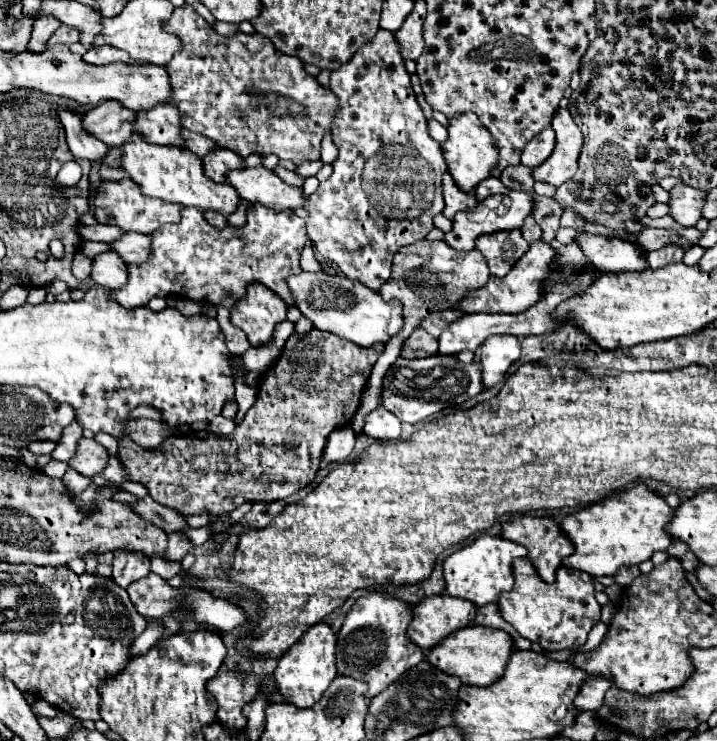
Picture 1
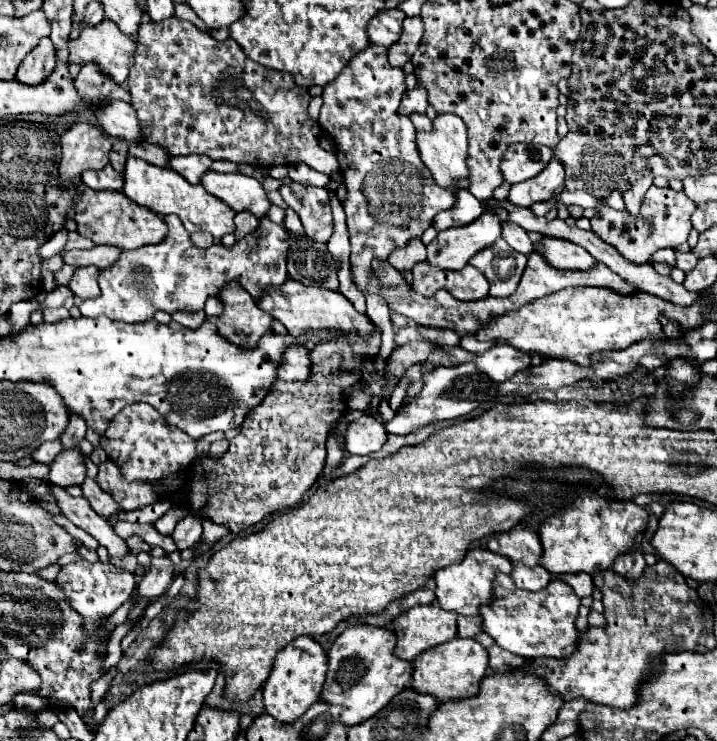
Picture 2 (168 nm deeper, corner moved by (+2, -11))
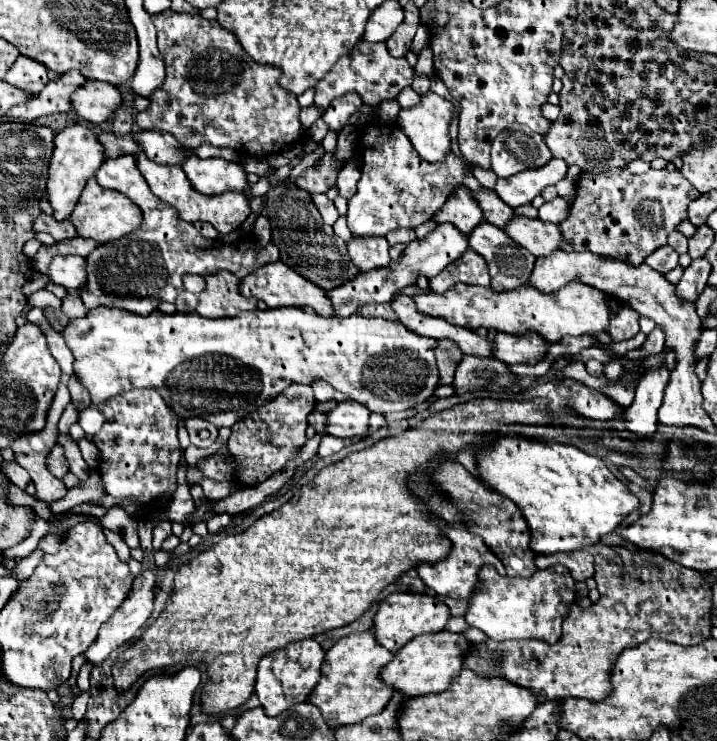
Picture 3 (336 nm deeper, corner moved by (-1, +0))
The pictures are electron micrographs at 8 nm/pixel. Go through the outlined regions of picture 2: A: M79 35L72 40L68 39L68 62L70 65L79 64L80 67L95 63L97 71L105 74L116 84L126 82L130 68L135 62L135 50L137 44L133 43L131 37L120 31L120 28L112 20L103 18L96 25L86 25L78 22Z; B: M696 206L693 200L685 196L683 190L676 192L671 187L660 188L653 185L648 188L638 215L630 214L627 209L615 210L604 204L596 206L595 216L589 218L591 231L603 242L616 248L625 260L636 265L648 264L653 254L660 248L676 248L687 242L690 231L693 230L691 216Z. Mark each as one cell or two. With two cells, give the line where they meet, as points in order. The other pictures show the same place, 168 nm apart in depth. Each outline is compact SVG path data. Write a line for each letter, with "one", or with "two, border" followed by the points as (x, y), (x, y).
A: one
B: one

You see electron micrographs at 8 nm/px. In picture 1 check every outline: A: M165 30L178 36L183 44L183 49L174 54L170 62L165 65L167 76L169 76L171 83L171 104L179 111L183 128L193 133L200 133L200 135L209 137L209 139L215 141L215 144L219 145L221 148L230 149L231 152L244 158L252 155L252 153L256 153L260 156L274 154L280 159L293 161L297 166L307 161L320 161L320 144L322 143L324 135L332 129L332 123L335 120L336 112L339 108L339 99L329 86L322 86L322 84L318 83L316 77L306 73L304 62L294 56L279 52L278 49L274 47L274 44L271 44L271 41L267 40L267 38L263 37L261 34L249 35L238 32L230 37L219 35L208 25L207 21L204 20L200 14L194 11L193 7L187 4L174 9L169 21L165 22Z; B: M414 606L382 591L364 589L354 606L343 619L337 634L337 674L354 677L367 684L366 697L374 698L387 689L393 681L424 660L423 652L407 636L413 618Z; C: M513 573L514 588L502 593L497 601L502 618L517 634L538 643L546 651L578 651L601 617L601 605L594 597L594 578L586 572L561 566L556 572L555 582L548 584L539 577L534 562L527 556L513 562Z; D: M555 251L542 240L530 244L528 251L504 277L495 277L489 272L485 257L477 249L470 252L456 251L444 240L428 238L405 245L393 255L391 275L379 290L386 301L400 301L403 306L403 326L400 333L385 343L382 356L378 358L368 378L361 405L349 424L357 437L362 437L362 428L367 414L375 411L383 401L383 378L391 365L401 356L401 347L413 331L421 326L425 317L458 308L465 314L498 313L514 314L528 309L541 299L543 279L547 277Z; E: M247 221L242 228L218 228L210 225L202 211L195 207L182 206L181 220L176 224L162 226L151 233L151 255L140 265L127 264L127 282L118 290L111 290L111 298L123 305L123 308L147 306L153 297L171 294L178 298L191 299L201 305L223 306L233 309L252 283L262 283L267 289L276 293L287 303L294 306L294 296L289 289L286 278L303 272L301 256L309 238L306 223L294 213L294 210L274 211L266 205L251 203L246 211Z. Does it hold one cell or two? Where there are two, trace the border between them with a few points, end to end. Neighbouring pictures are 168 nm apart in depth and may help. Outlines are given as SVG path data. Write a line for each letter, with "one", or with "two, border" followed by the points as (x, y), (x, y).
A: one
B: one
C: one
D: two, border (491, 275), (479, 288), (471, 289), (456, 305), (457, 307)
E: one

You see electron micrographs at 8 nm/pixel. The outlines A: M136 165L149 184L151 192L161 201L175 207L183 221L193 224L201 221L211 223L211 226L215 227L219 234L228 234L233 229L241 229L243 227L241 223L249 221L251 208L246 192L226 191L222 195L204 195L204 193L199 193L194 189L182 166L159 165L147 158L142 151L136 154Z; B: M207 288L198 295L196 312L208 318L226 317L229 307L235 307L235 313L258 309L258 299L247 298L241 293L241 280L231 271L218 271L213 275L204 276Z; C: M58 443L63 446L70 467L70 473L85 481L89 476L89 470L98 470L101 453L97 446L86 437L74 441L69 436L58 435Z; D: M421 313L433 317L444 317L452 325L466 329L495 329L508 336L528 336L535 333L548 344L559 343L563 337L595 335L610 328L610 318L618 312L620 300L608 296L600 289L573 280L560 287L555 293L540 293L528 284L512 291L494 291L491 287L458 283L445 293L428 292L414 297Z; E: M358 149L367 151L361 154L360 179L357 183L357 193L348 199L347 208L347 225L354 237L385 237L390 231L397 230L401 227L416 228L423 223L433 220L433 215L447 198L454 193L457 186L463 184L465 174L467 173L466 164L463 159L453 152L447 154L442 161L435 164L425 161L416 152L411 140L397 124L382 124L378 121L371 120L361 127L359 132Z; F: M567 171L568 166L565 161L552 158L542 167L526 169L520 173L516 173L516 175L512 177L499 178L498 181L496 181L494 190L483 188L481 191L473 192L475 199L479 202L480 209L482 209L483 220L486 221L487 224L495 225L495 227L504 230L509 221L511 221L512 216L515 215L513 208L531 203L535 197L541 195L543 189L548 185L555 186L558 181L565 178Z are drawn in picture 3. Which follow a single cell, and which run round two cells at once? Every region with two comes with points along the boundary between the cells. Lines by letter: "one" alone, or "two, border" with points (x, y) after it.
A: one
B: one
C: two, border (76, 441), (76, 446), (90, 469)
D: one
E: one
F: two, border (494, 189), (494, 192), (512, 208)

